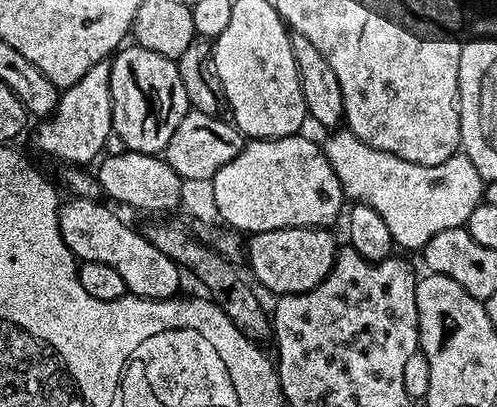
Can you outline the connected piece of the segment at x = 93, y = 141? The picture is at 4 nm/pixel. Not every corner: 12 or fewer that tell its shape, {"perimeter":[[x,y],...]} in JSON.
{"perimeter":[[110,62],[65,87],[40,153],[86,168],[114,128]]}

